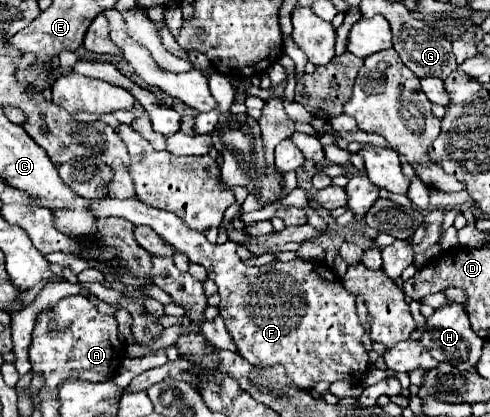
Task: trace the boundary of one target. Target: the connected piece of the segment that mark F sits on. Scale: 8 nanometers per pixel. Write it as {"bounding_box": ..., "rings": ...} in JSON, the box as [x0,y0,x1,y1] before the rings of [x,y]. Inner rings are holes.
{"bounding_box":[92,200,368,390],"rings":[[[94,200],[92,202],[92,212],[96,218],[106,218],[106,216],[120,216],[130,220],[132,224],[146,224],[150,226],[158,236],[162,236],[166,242],[170,242],[176,250],[188,254],[190,262],[202,264],[208,272],[208,278],[212,278],[218,286],[218,294],[222,298],[220,302],[220,316],[226,322],[226,330],[230,332],[238,354],[246,358],[254,366],[276,366],[284,364],[288,376],[298,384],[298,388],[312,390],[316,382],[326,380],[326,382],[336,382],[336,380],[350,380],[352,384],[360,384],[364,370],[368,370],[368,350],[364,346],[364,336],[366,330],[362,322],[358,320],[356,312],[356,296],[348,292],[342,284],[342,280],[334,274],[334,270],[326,262],[312,262],[312,260],[302,260],[296,258],[292,262],[280,262],[274,260],[262,268],[248,268],[236,254],[236,244],[226,242],[226,244],[212,244],[206,240],[206,236],[198,230],[188,228],[176,214],[150,208],[142,204],[140,200]]]}

